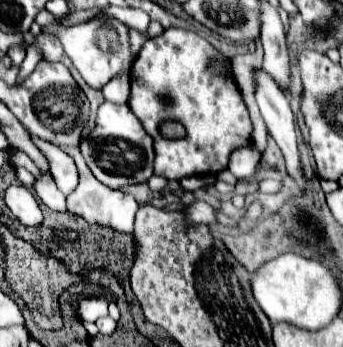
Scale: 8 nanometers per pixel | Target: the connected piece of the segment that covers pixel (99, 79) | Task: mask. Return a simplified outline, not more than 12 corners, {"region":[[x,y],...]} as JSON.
{"region":[[98,23],[50,25],[82,79],[102,89],[132,65],[129,27],[116,49],[98,45]]}

